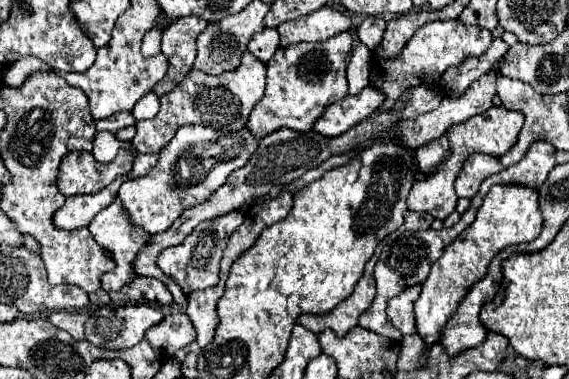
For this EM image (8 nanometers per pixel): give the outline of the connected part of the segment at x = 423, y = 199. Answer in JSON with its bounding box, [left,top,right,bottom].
[407,106,525,220]

